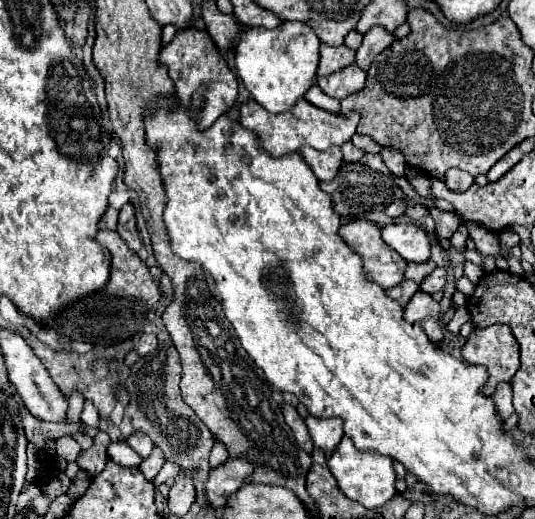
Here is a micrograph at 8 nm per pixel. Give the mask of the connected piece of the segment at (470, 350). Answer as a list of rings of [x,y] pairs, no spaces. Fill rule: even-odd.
[[[507,325],[473,329],[461,351],[471,365],[485,365],[489,379],[481,387],[483,395],[493,395],[499,381],[511,381],[519,369],[519,345]]]

